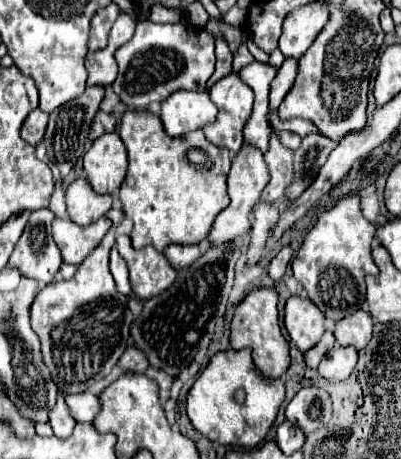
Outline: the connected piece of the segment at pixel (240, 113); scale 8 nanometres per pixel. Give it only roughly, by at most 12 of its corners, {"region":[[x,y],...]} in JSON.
{"region":[[231,73],[211,87],[217,119],[203,129],[237,155],[253,91]]}

